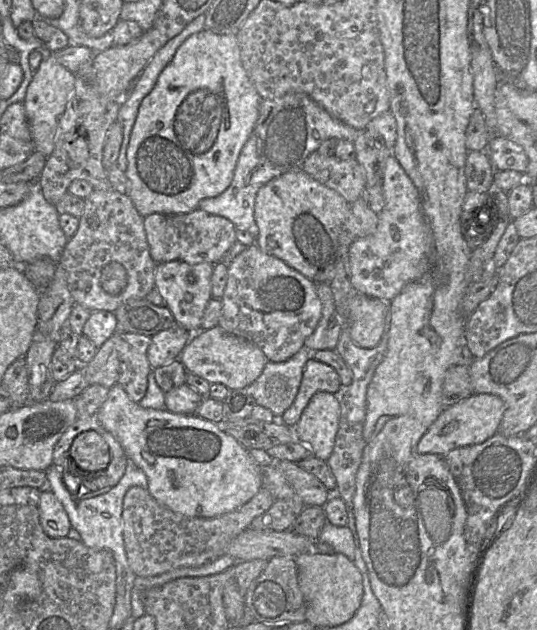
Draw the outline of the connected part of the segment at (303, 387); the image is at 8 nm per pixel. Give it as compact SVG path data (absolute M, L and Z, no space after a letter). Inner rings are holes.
M311 354L311 358L305 364L301 384L296 398L293 404L281 415L278 420L280 420L281 423L287 425L288 427L295 427L301 417L302 412L315 393L324 391L337 394L339 396L340 389L342 389L342 385L340 382L340 377L335 369L314 359Z

